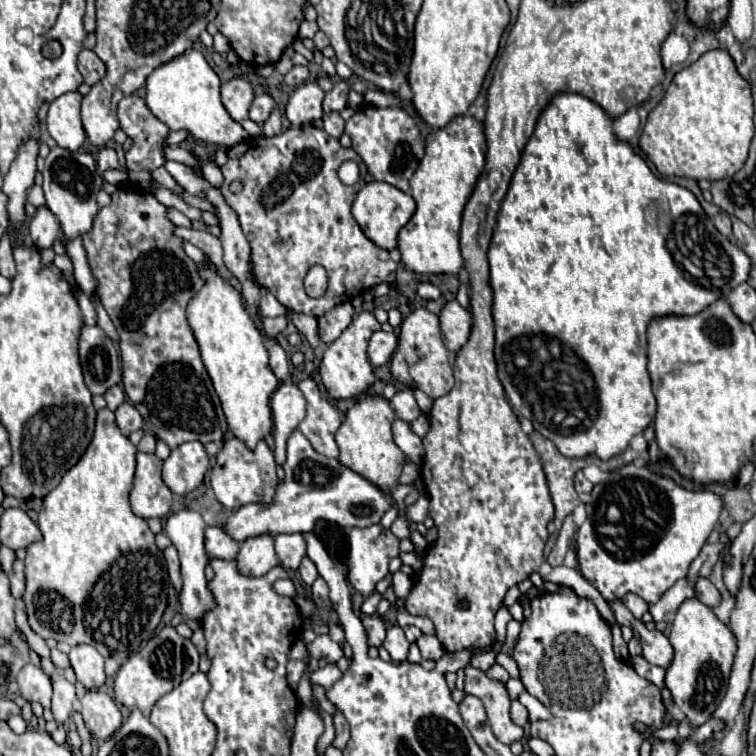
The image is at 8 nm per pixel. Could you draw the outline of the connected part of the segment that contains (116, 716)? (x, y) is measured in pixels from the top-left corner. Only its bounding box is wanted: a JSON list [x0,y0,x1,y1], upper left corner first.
[81,690,121,740]

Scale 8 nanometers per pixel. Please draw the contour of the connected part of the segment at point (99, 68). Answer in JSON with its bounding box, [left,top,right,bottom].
[77,48,105,86]

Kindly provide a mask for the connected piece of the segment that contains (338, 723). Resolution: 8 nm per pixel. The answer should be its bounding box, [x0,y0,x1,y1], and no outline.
[331,710,349,750]

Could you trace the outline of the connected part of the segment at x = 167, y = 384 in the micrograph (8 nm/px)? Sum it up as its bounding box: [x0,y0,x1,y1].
[83,188,227,448]

